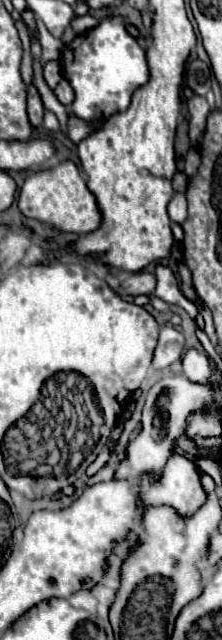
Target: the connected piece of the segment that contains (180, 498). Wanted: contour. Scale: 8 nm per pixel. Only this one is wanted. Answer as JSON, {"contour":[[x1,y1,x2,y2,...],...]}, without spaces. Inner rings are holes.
{"contour":[[187,457,169,459,163,479,153,483,145,477,139,491,145,505,171,505,181,515,193,515,205,501,205,493,197,479,197,465]]}

